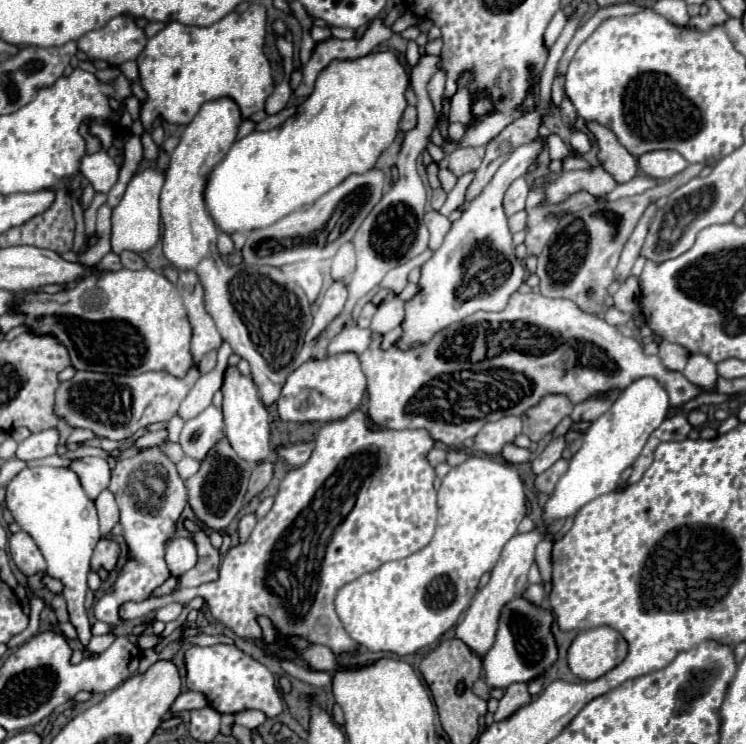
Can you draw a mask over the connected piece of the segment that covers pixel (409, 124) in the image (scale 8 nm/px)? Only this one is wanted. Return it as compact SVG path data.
M406 107L404 115L402 115L402 121L400 121L400 131L406 133L406 129L414 129L416 127L416 109L414 107Z

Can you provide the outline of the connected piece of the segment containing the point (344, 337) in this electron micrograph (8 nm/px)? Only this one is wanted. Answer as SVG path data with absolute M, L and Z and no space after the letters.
M356 325L346 327L338 337L332 339L332 345L328 347L328 351L332 355L336 353L356 353L360 355L362 351L366 351L370 341L370 329L360 329Z

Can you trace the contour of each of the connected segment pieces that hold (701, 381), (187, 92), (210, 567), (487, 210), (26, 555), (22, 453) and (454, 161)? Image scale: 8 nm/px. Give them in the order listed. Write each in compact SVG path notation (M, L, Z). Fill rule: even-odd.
M690 355L682 373L688 381L702 387L704 391L712 391L716 385L716 379L718 379L716 365L712 361L708 361L708 357L704 357L704 355Z
M252 3L244 13L228 13L210 27L168 23L136 59L142 87L148 93L140 113L142 125L148 129L158 115L170 123L188 125L202 103L220 97L232 97L244 119L264 109L264 101L274 91L272 69L264 55L264 35L266 9L258 3Z
M186 521L186 527L194 533L194 541L196 541L196 547L198 547L198 563L196 563L194 569L190 569L188 573L184 573L180 577L180 587L196 587L196 585L202 585L202 583L216 579L220 555L218 555L218 549L214 549L210 545L210 539L202 531L200 523Z
M538 137L526 145L520 145L496 171L494 179L472 203L466 205L462 217L452 225L440 249L422 265L420 293L406 301L404 331L396 345L408 349L408 345L424 343L434 337L444 325L466 319L476 311L500 311L508 303L508 297L524 283L524 265L514 255L512 233L508 229L508 217L502 209L502 197L510 183L524 177L528 167L536 161L544 149L546 139Z
M18 531L10 537L10 555L12 555L12 561L16 563L16 567L26 575L36 575L36 573L42 573L46 571L46 563L44 563L44 557L40 553L40 549L36 547L34 539L24 533L24 531Z
M56 429L40 431L40 433L34 433L28 439L18 443L16 457L22 459L22 461L42 459L42 457L48 457L48 455L54 455L56 445L58 445L58 431Z
M458 147L448 155L448 169L456 177L462 177L468 171L476 171L480 167L482 157L484 157L484 147L468 147L468 149Z

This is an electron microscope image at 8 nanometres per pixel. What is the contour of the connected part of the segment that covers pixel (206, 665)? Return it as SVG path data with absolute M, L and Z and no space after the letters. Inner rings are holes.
M216 643L210 647L194 645L184 653L186 687L202 693L218 713L238 713L246 709L260 709L268 717L276 717L282 711L282 699L276 691L274 675L258 661L242 653L236 645Z

